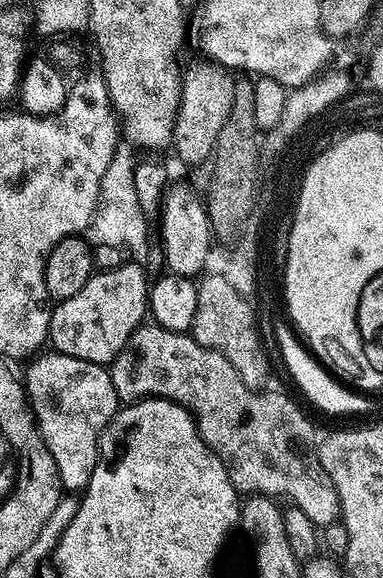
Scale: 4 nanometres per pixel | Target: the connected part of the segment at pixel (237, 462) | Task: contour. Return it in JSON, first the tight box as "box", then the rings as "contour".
{"box":[110,323,309,499],"contour":[[[145,323],[132,332],[130,339],[126,339],[126,347],[122,347],[120,354],[110,362],[110,372],[117,402],[122,403],[126,397],[142,401],[140,393],[145,393],[147,397],[177,401],[188,410],[195,417],[196,429],[208,448],[219,449],[220,457],[231,465],[232,476],[229,479],[237,492],[243,493],[251,488],[256,495],[264,494],[273,499],[280,497],[278,491],[284,489],[284,473],[288,473],[288,469],[280,465],[280,461],[288,461],[288,457],[280,453],[280,449],[284,449],[284,441],[280,441],[280,437],[292,437],[296,429],[304,429],[304,433],[308,433],[308,425],[304,425],[304,421],[309,418],[309,414],[300,410],[286,394],[264,393],[246,387],[238,371],[234,371],[218,351],[202,347],[188,333],[175,333],[155,323]]]}

